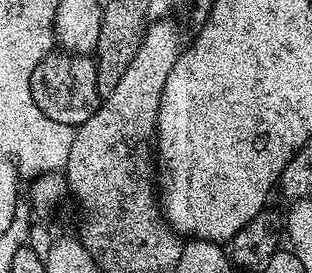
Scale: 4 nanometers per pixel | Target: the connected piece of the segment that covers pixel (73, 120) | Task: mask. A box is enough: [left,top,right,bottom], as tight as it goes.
[31,52,101,126]

